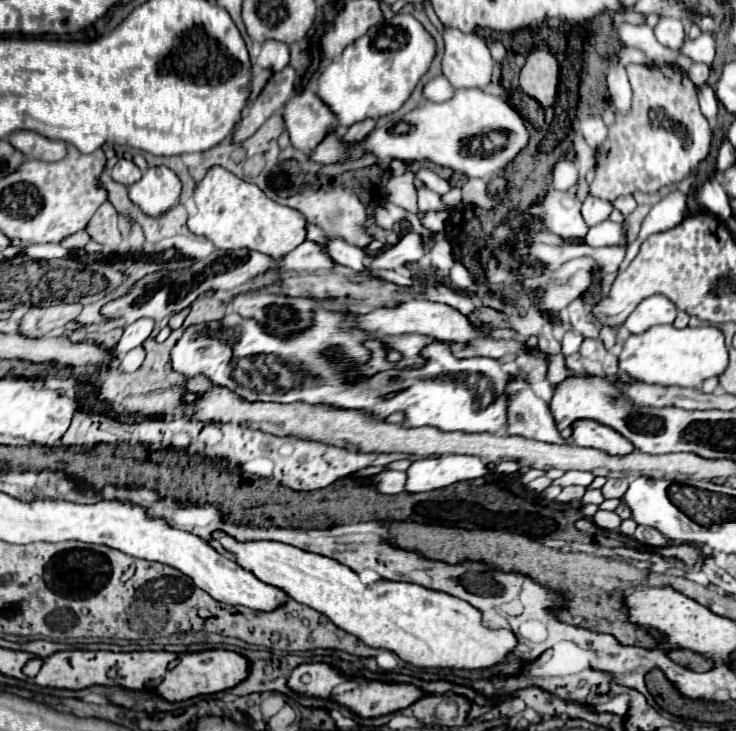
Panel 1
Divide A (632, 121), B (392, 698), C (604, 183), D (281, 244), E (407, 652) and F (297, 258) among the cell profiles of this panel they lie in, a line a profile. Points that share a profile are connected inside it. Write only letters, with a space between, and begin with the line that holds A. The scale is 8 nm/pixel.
A C
B
D
E
F

